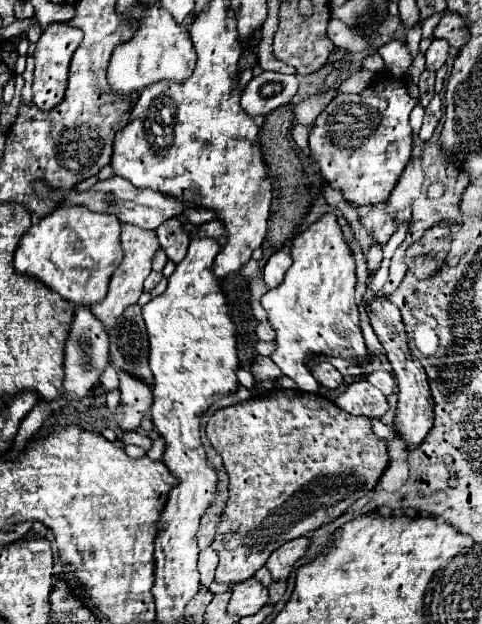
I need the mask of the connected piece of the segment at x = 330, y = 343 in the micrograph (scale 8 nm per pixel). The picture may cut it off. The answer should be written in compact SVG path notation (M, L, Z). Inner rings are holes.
M324 214L300 232L292 242L290 256L294 262L284 282L262 296L262 306L276 330L276 352L270 356L274 364L284 376L294 380L296 370L312 354L340 356L344 360L364 358L368 350L360 330L360 312L354 302L356 264L336 216Z

